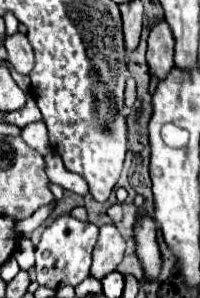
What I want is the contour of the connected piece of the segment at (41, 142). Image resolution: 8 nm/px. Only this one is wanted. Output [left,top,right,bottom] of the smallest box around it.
[22,121,50,155]

